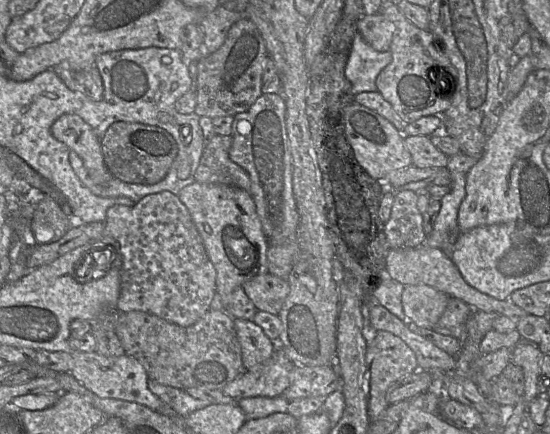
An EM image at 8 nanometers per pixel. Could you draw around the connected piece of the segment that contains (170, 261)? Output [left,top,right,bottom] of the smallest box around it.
[104,191,216,327]

